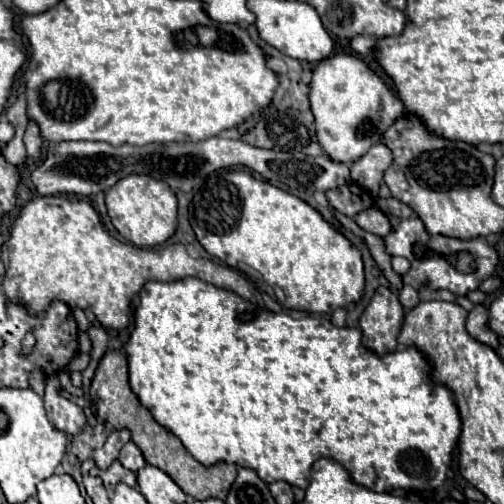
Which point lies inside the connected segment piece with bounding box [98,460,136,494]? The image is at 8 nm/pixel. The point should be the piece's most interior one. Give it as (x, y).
(116, 473)

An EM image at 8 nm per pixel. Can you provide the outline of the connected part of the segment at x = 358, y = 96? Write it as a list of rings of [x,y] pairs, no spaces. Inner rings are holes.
[[[336,54],[318,62],[312,70],[310,82],[310,108],[314,114],[318,142],[330,160],[352,164],[372,144],[382,140],[380,132],[386,132],[396,118],[404,114],[402,102],[390,92],[380,76],[376,76],[362,60]]]

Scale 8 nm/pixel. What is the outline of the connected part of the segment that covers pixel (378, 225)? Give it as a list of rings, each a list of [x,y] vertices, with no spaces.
[[[378,208],[362,210],[362,212],[354,218],[354,222],[356,222],[360,228],[364,228],[366,232],[378,234],[378,236],[382,236],[382,238],[392,230],[388,216],[386,216],[384,212],[380,212]]]

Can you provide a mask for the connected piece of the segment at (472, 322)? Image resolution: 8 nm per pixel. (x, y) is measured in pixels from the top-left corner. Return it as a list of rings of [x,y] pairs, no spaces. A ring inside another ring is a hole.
[[[476,304],[468,312],[466,330],[474,340],[478,340],[490,348],[498,348],[498,336],[488,328],[488,310],[482,304]]]

